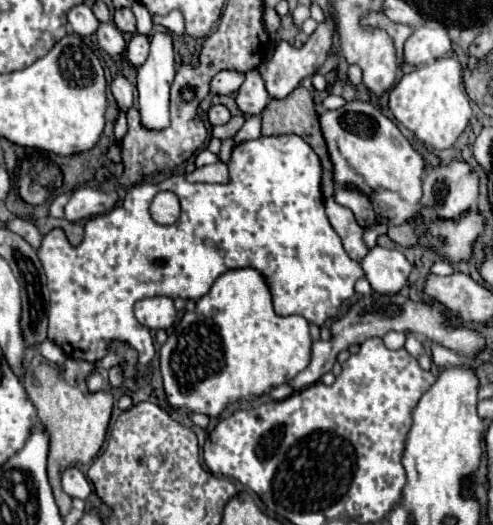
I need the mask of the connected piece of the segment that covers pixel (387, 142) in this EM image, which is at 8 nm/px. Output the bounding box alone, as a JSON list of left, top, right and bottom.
[320,101,424,225]

